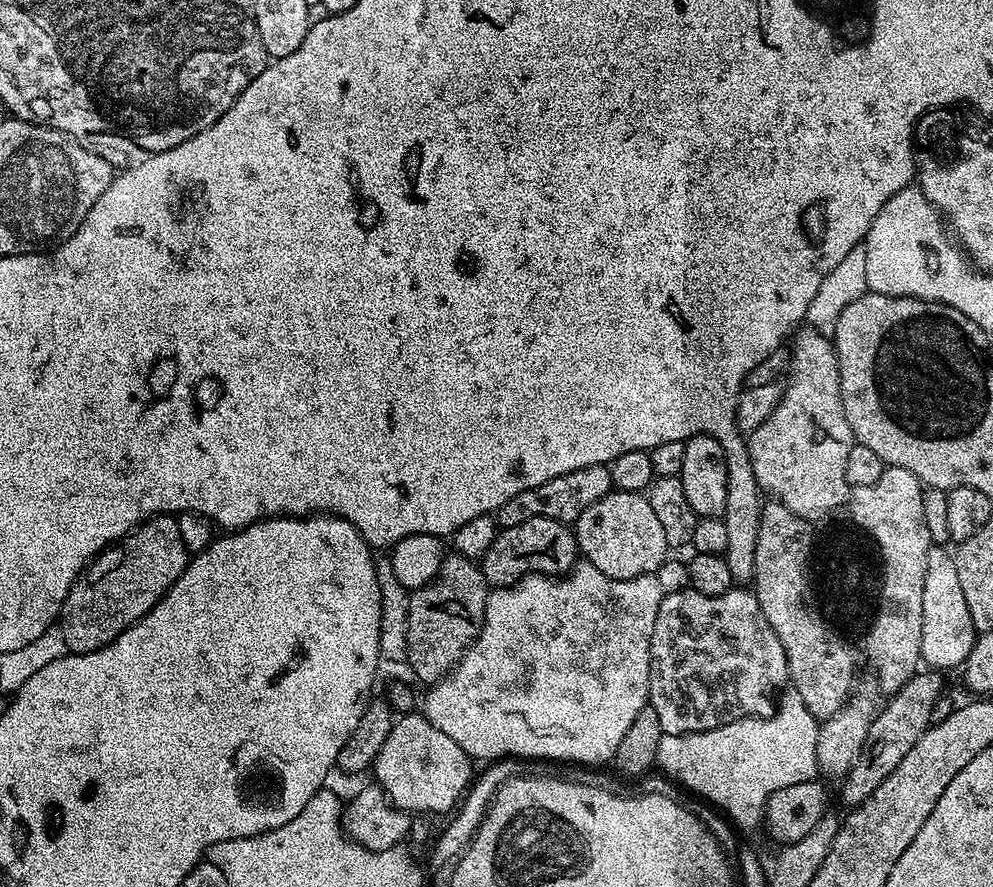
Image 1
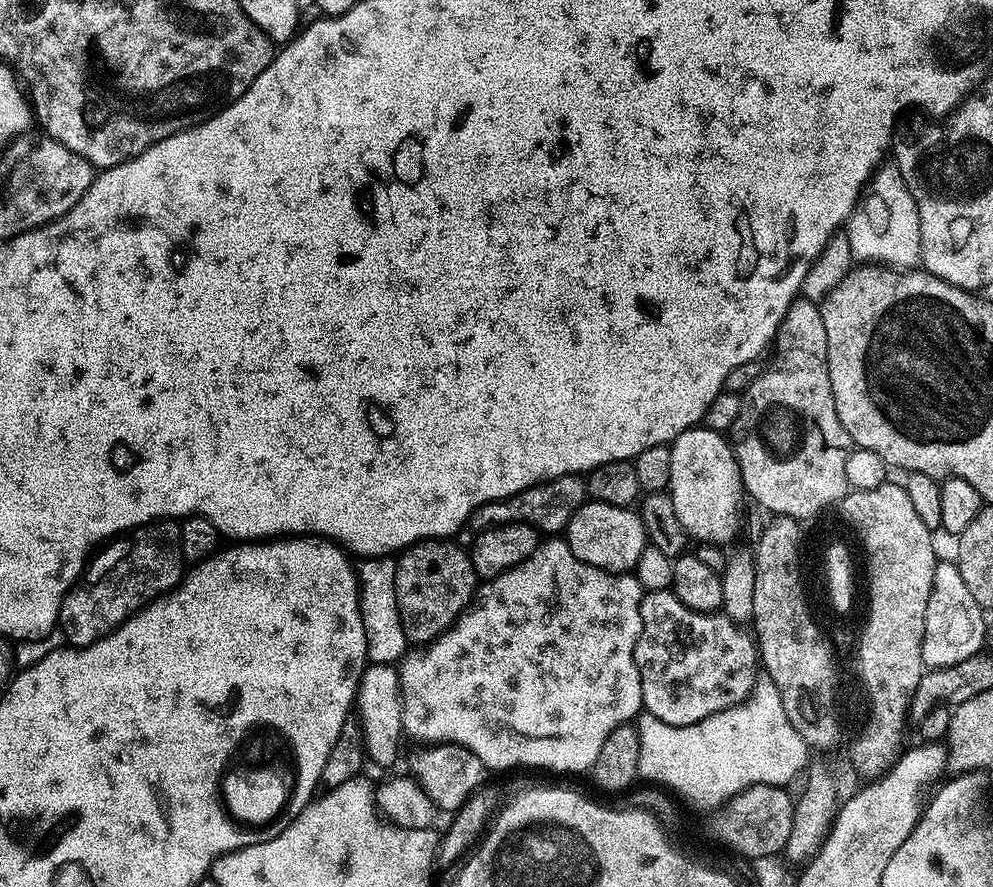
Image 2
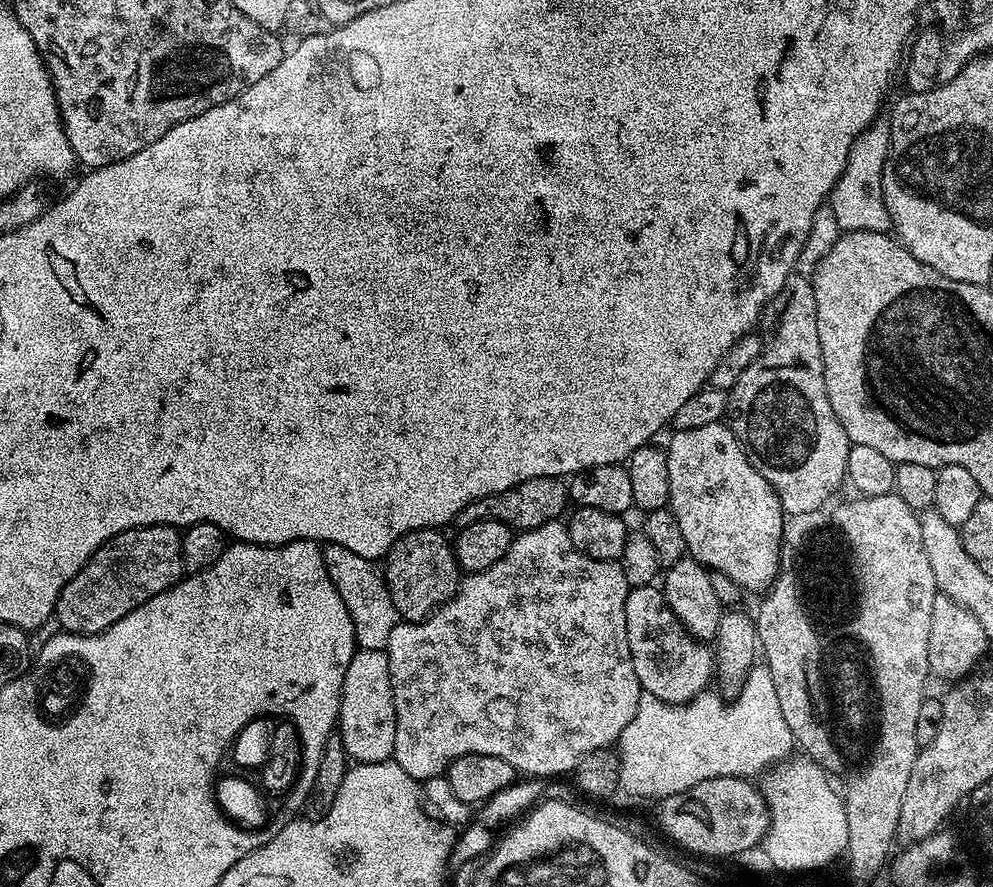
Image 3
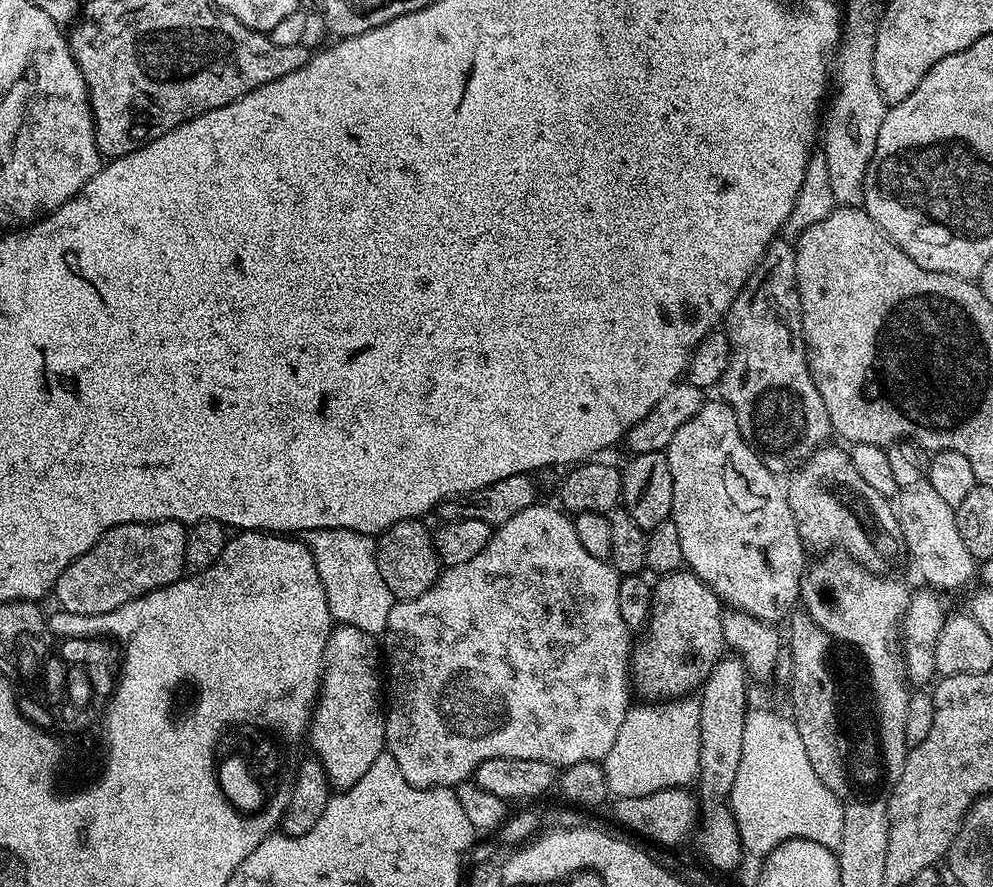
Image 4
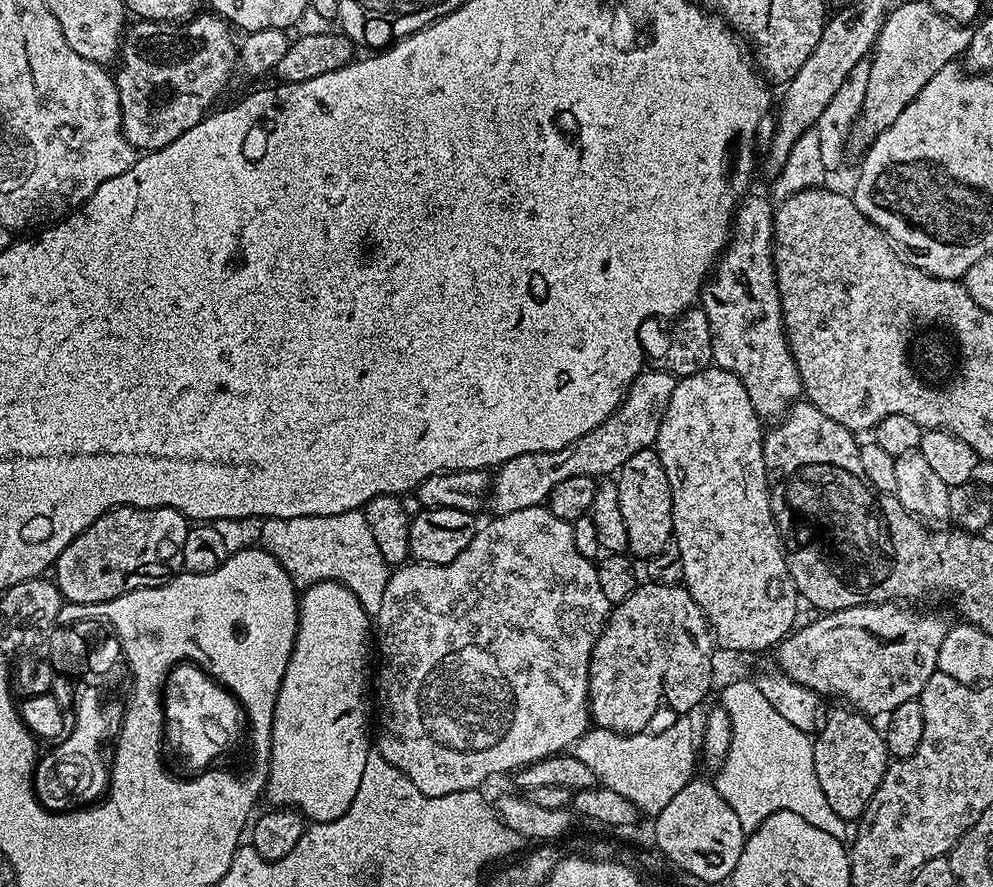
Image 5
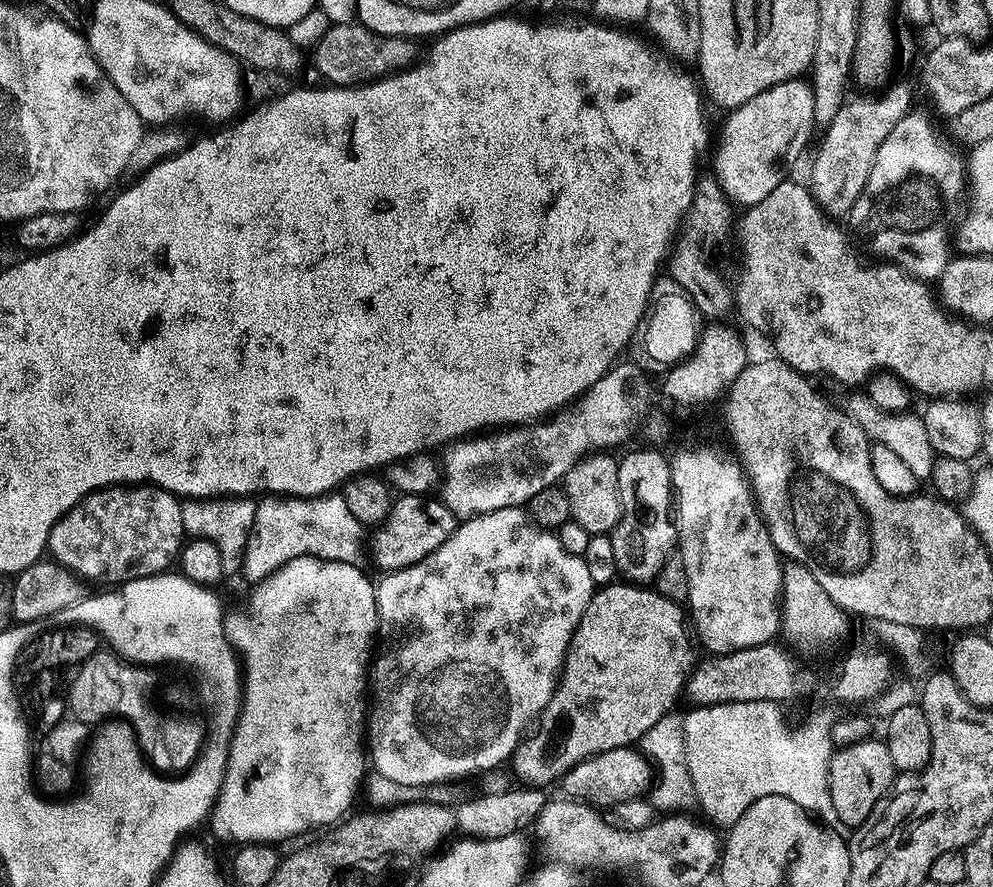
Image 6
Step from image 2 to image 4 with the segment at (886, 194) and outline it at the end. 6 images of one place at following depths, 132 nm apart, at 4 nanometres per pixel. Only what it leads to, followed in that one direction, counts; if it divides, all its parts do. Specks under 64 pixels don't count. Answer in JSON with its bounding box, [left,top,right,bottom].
[822,42,889,206]

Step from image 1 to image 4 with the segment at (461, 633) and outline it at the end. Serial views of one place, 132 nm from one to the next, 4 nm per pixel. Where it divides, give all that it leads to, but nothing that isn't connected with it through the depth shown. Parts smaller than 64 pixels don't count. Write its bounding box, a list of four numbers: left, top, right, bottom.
[375,519,442,600]

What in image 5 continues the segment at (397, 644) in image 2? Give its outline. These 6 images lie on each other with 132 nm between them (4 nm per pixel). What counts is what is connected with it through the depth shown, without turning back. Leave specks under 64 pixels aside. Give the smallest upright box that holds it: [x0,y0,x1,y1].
[259,511,390,614]

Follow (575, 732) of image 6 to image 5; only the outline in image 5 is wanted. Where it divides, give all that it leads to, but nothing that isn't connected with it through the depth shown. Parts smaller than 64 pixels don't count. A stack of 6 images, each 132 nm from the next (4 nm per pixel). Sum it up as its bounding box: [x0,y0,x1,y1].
[588,582,714,736]

